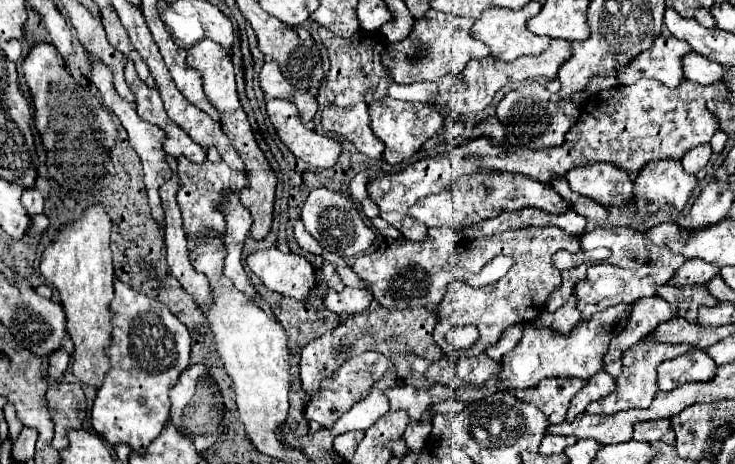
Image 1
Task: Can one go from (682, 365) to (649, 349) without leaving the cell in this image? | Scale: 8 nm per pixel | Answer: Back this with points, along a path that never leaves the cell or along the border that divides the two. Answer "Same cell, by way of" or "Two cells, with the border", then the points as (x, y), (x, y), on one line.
Two cells, with the border (660, 391), (659, 383), (657, 382), (658, 365), (665, 360), (682, 356), (694, 349)

